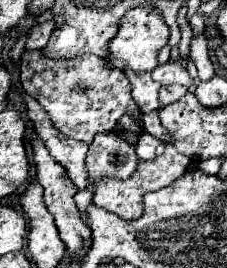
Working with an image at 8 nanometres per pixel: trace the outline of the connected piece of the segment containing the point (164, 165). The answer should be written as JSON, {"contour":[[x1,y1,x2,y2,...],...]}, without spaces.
{"contour":[[166,144,166,150,164,154,156,156,154,160,150,162,140,162,136,172,128,178,128,180,102,180,98,186,96,186,96,192,94,192,94,204,124,218,124,220,134,220,142,214,142,196,146,192,152,192,152,190,160,190,164,186,168,186,170,182,174,182,180,174,184,174,188,170,188,164,190,164,190,158,186,158,184,154,178,154,174,150,172,144]]}

